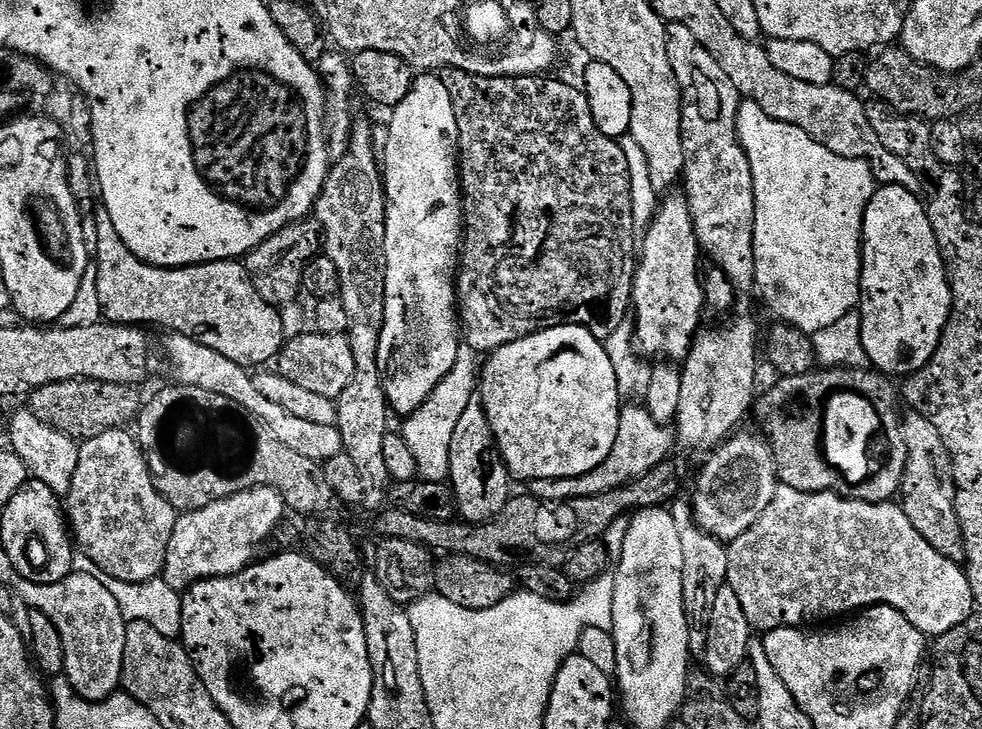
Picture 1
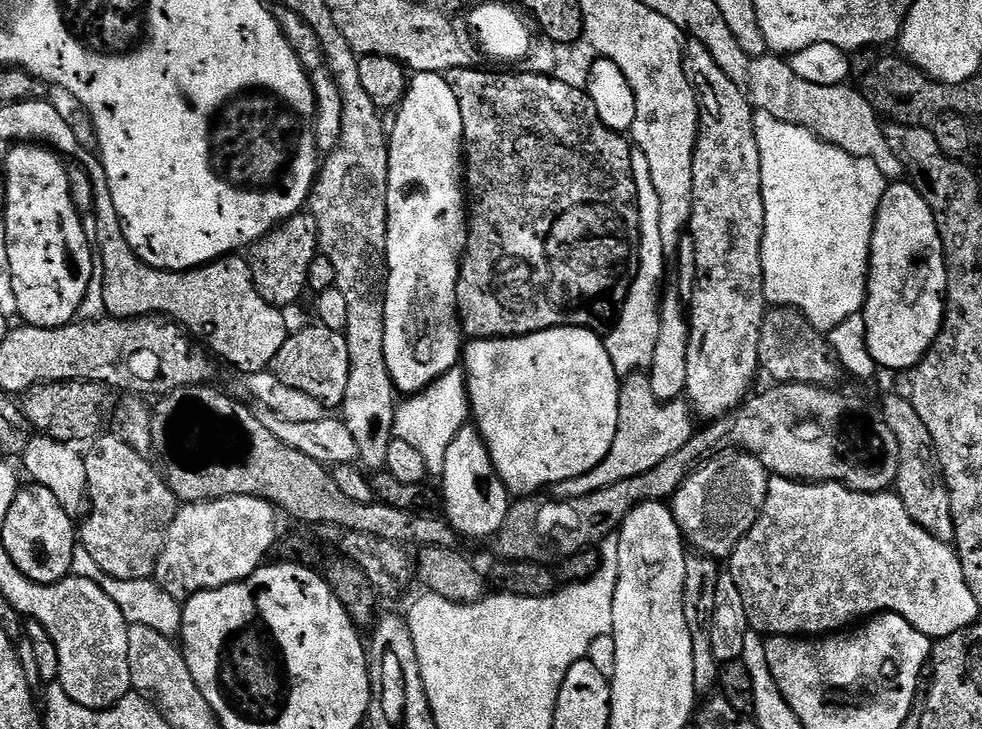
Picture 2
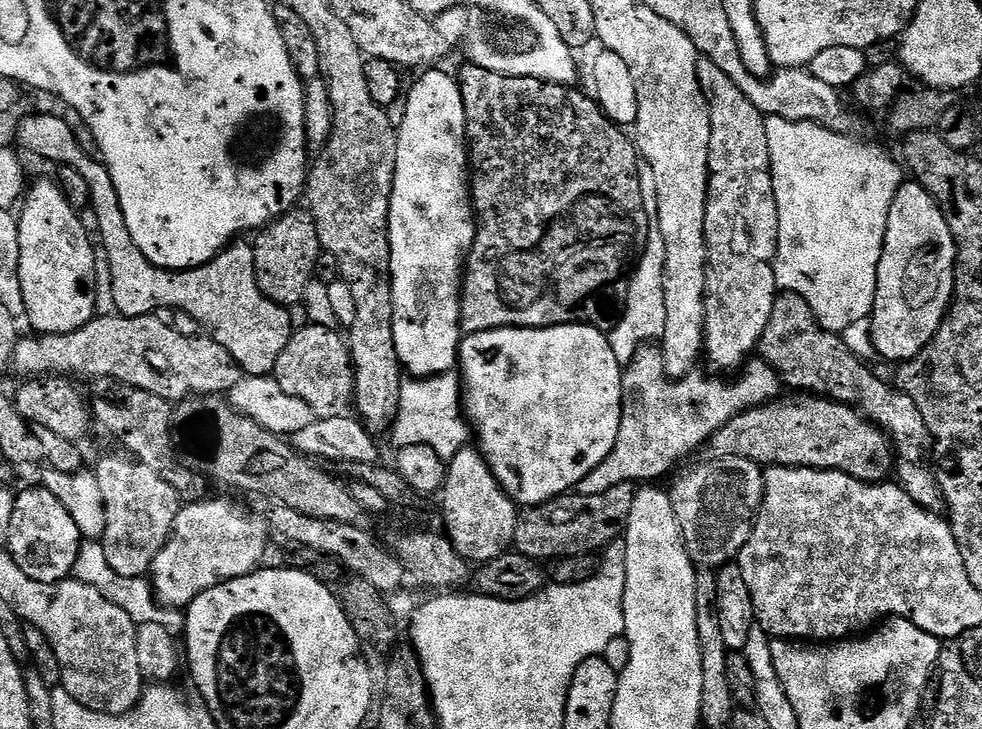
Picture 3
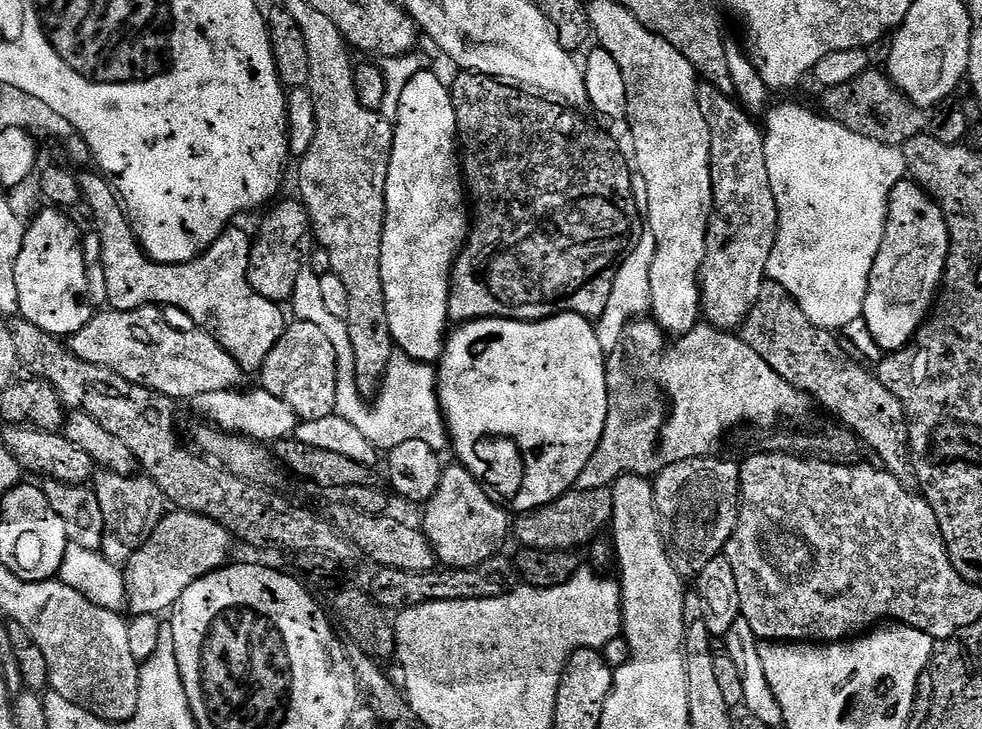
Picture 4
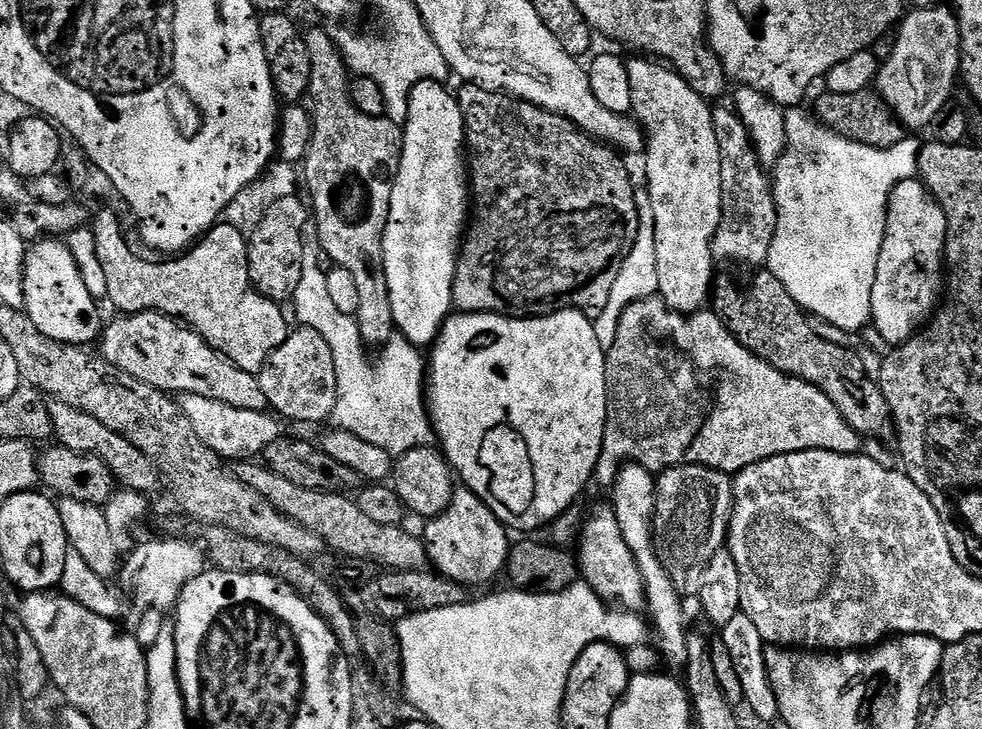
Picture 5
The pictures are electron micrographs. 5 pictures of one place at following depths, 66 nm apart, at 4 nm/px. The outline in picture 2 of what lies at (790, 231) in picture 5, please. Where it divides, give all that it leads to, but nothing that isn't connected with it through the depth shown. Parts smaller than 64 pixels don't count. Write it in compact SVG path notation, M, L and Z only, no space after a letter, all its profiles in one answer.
M757 111L753 115L758 154L762 158L762 278L769 305L795 308L819 332L831 332L838 322L859 316L868 297L868 266L872 254L872 234L886 187L882 170L870 158L862 158L838 146L819 140L810 130L794 126Z

